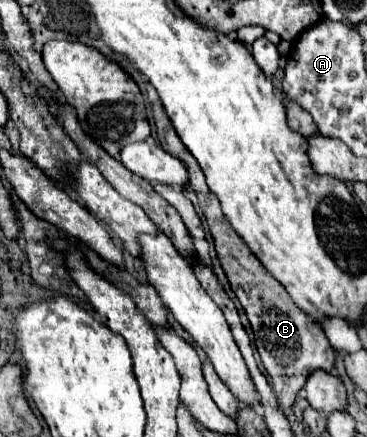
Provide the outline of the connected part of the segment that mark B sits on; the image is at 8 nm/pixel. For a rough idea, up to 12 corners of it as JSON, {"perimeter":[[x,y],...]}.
{"perimeter":[[226,221],[206,223],[254,331],[280,411],[332,371],[320,323],[296,307]]}

